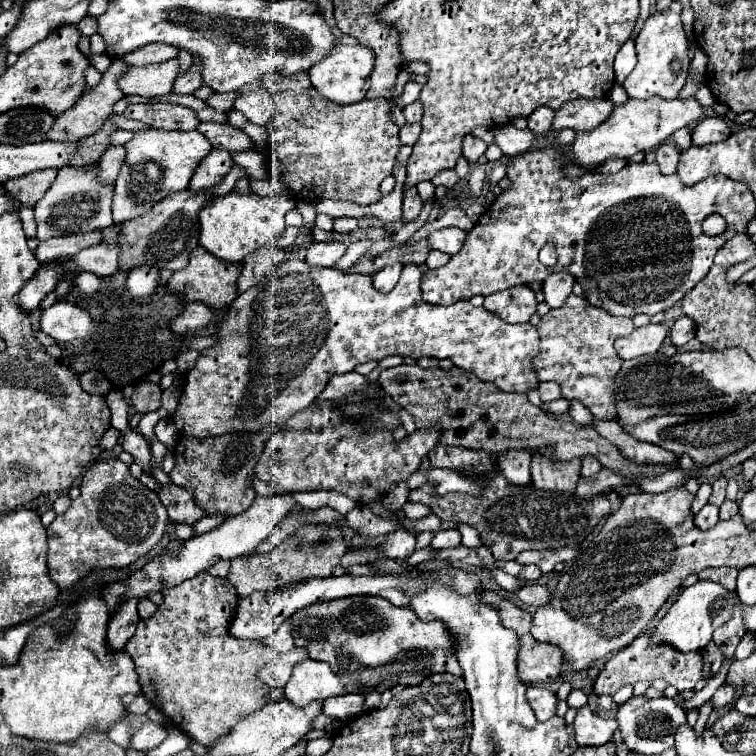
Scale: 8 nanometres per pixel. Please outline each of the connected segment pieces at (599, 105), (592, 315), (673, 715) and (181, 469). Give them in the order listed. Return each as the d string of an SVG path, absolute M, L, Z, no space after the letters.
M599 98L599 100L571 100L563 104L563 108L555 110L555 124L553 130L593 130L599 126L603 120L613 110L613 102L609 98Z
M567 296L561 308L549 310L537 324L541 338L539 354L533 358L533 370L539 380L553 380L561 386L561 394L567 400L579 400L597 418L613 418L613 378L621 368L613 342L617 336L631 334L633 320L623 316L611 316L603 308L591 306L581 296Z
M633 696L623 706L619 706L617 722L629 750L639 752L639 754L659 754L675 746L675 732L679 726L687 722L687 718L685 718L685 710L669 698L647 700L641 696Z
M263 430L257 434L215 436L205 438L203 442L193 438L179 438L179 442L175 444L177 464L169 472L169 478L181 488L191 488L195 504L199 504L199 508L203 508L207 514L235 516L239 512L245 512L255 498L255 464L259 462L269 436L269 430Z

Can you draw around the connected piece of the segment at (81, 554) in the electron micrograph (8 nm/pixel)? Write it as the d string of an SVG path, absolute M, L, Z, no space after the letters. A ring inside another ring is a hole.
M101 458L89 466L79 488L81 496L71 502L65 514L57 514L47 528L47 566L59 588L73 586L93 568L123 568L143 558L155 548L169 524L159 496L133 478L129 466L117 458Z

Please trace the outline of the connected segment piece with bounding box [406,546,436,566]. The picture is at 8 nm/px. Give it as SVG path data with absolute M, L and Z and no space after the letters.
M430 546L421 550L416 550L411 556L406 558L407 564L415 566L419 563L428 561L435 556L436 550L433 550Z

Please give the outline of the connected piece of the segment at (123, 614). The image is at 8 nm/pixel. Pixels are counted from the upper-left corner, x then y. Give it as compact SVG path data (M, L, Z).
M127 600L119 612L115 612L107 626L107 644L111 650L121 650L125 642L133 636L137 628L139 616L137 616L137 600Z

